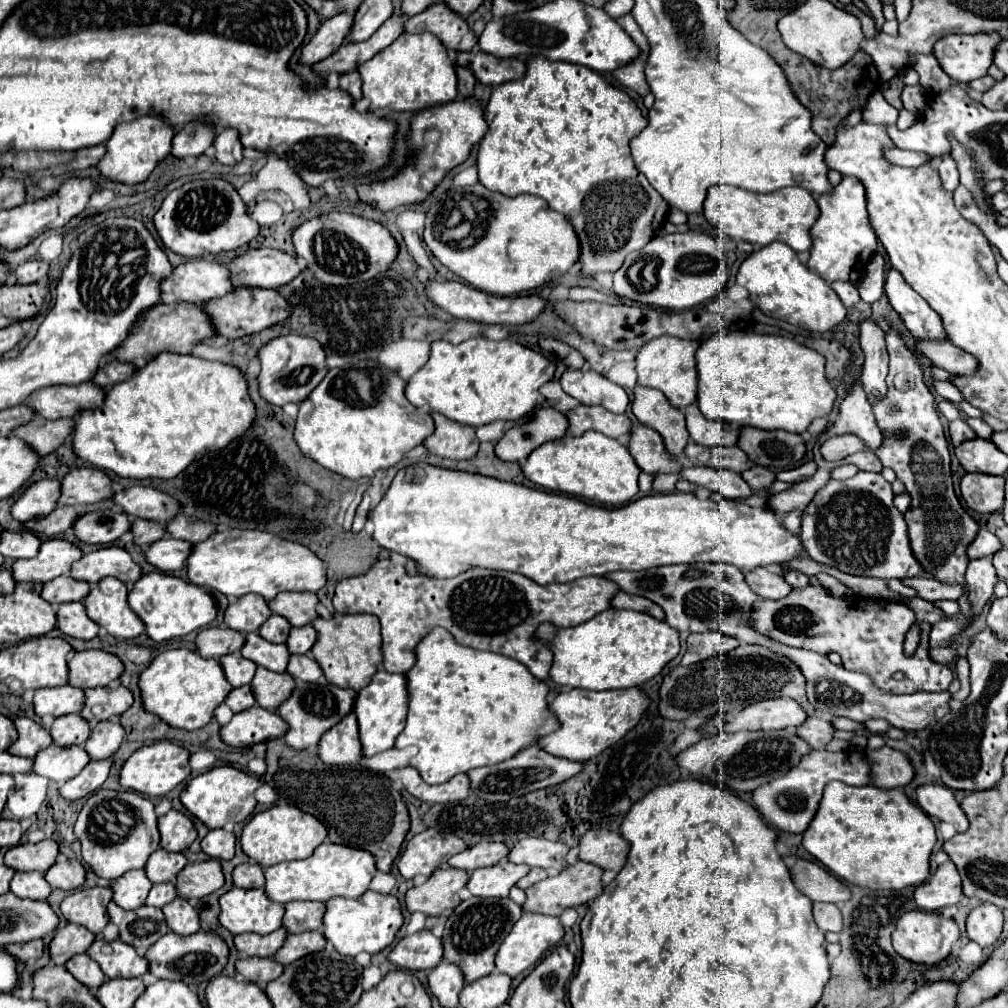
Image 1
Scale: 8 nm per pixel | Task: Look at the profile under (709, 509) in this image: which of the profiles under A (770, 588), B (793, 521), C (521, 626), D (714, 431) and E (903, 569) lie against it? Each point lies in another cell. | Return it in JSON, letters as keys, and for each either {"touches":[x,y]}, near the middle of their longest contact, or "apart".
{"A":{"touches":[761,566]},"B":{"touches":[786,528]},"C":{"touches":[512,572]},"D":"apart","E":{"touches":[801,542]}}

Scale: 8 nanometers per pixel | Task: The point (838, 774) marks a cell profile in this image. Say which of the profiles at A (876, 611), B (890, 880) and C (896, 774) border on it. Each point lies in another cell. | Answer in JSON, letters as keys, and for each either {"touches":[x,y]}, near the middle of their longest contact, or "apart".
{"A":"apart","B":{"touches":[822,793]},"C":{"touches":[869,766]}}

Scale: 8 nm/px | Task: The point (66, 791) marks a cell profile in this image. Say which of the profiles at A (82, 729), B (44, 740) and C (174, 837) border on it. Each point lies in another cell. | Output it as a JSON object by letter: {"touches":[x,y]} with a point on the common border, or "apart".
{"A":"apart","B":"apart","C":"apart"}

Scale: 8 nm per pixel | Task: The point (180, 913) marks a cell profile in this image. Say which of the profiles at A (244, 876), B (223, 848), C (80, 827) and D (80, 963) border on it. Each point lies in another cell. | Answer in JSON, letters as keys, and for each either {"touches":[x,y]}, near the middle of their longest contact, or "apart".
{"A":"apart","B":"apart","C":"apart","D":"apart"}

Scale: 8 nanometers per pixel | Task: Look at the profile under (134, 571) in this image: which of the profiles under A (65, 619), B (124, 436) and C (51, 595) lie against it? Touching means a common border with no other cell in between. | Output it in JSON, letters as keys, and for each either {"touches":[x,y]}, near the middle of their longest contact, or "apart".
{"A":"apart","B":"apart","C":{"touches":[80,580]}}

